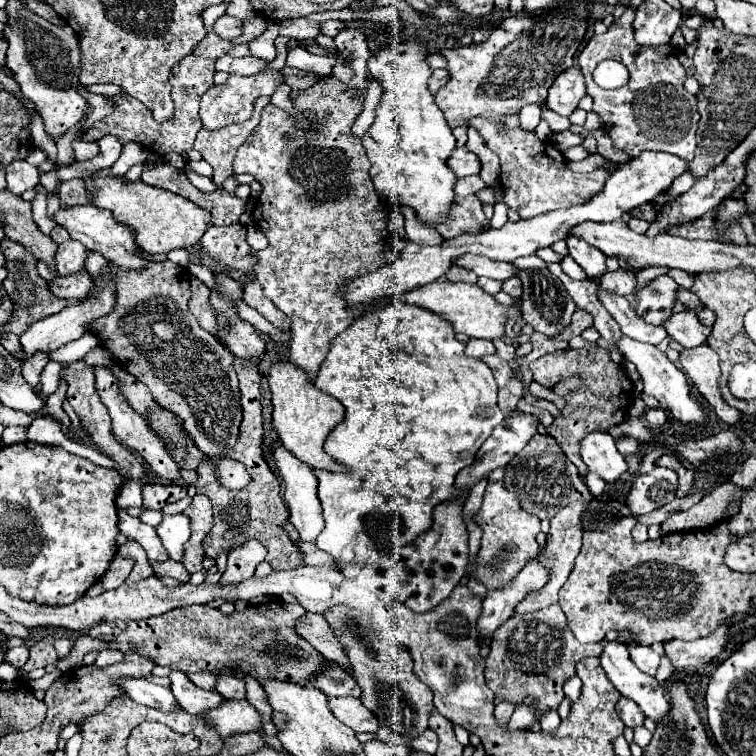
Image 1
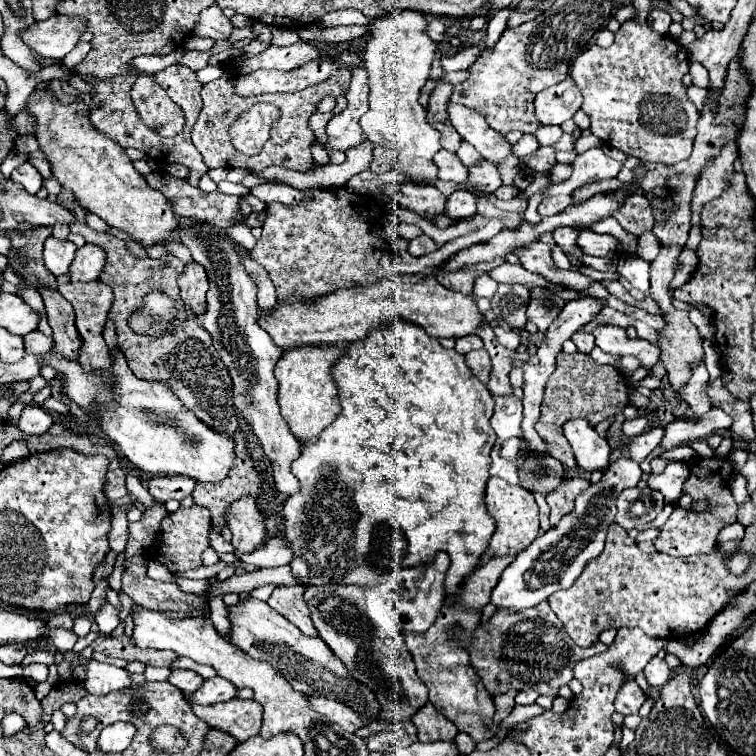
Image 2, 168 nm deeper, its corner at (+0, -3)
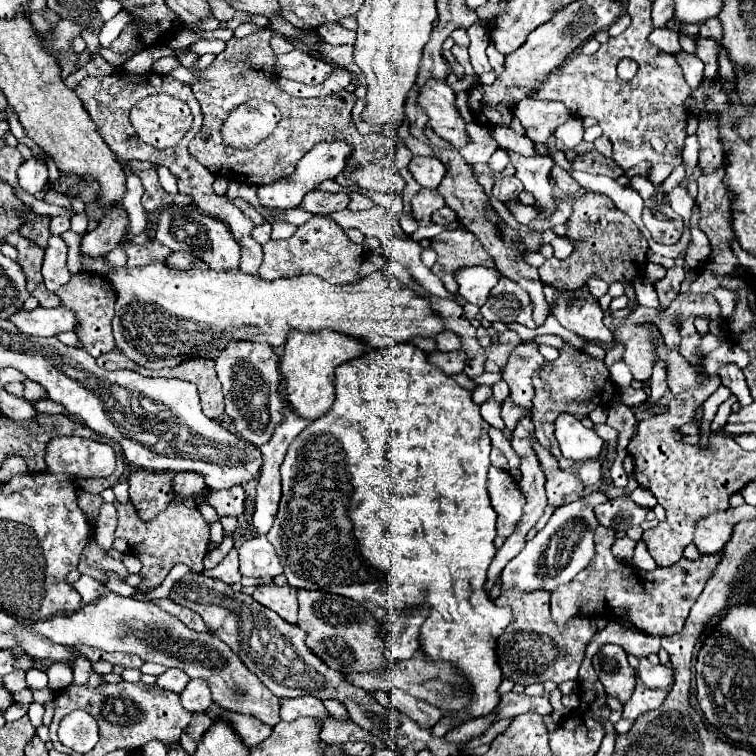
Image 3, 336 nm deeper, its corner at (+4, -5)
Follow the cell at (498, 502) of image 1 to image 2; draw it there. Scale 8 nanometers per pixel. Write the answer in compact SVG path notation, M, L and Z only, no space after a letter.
M489 478L485 488L485 504L495 518L495 532L489 540L489 550L493 552L493 556L517 558L521 550L525 550L535 540L539 530L539 506L533 494L521 486L509 484L503 478Z

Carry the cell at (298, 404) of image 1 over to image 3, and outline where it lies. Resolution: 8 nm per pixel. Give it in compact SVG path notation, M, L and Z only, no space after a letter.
M291 330L283 348L283 356L279 360L279 370L285 378L287 398L291 408L303 418L319 418L331 408L335 398L335 368L343 362L359 358L367 352L365 342L351 338L333 330L319 332L297 332Z

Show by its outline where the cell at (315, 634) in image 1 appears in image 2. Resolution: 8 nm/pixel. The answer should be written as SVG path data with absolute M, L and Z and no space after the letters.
M279 586L277 590L273 590L273 594L269 596L269 606L273 610L277 610L283 618L287 618L289 622L293 622L303 634L307 636L319 636L319 632L315 630L311 616L309 616L309 608L303 602L303 590L297 586Z

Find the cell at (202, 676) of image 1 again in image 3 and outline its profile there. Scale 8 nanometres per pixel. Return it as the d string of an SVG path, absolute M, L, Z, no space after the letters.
M171 668L167 672L163 672L161 676L157 676L157 686L171 690L171 692L181 692L183 686L189 682L187 676L183 676L183 672L179 672L179 668Z

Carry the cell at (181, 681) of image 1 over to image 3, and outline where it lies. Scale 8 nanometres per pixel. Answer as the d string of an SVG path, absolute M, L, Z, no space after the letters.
M227 712L223 716L227 722L231 722L233 730L243 738L243 742L253 748L255 744L261 744L263 740L267 740L273 732L271 726L255 720L253 716L245 716L245 714L237 714L237 712Z

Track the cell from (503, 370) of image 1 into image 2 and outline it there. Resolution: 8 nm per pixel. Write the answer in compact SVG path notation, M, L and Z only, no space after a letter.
M473 350L473 352L465 354L465 358L467 358L467 364L473 370L473 374L487 384L489 376L491 376L491 356L487 356L487 350Z

